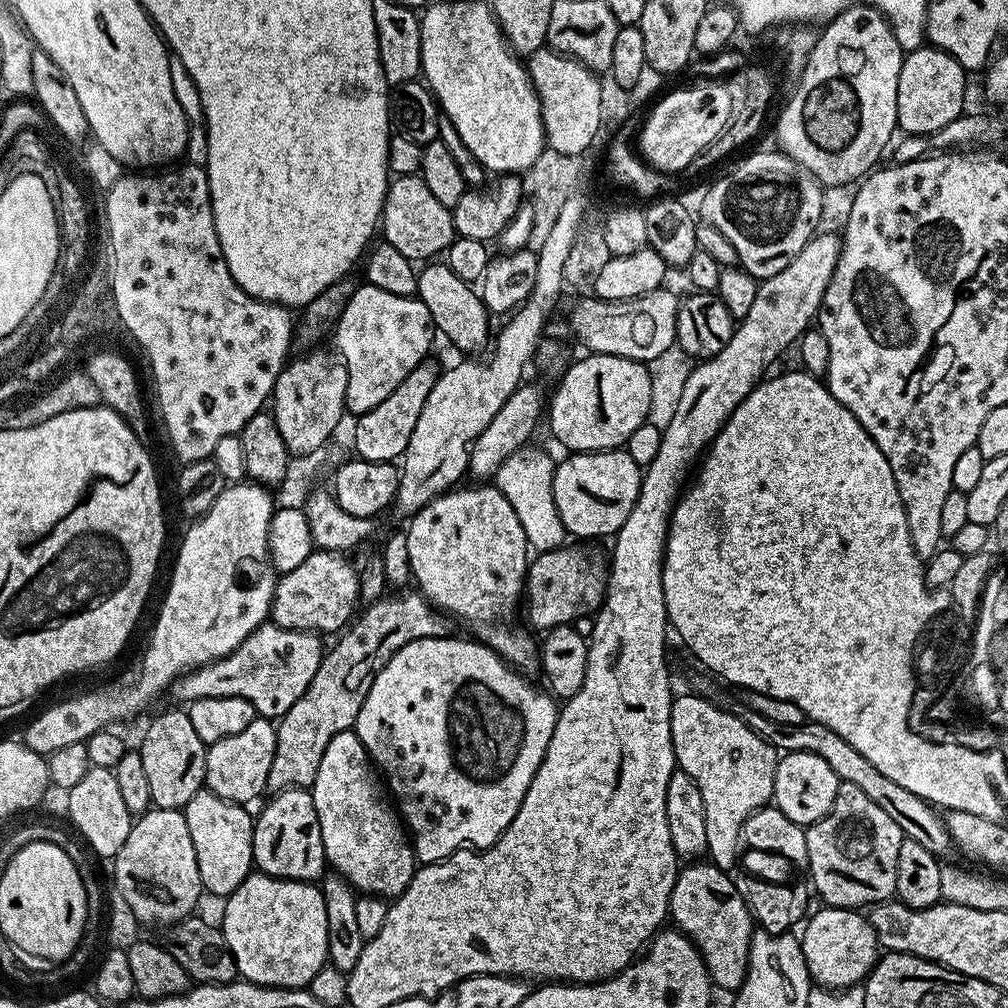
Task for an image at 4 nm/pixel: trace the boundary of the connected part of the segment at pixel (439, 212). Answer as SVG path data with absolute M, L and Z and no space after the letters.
M420 175L398 176L389 183L382 213L383 243L394 246L394 250L406 254L410 261L428 262L439 257L436 256L439 253L445 253L456 237L451 209L443 206L438 198L434 198L434 194L430 194Z

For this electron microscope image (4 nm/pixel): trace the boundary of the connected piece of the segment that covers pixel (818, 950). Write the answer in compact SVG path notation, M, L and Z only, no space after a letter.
M820 906L820 909L814 912L807 917L803 925L804 932L802 931L800 936L809 976L821 988L839 990L859 985L876 967L878 959L876 931L868 921L867 915L850 908L827 906Z

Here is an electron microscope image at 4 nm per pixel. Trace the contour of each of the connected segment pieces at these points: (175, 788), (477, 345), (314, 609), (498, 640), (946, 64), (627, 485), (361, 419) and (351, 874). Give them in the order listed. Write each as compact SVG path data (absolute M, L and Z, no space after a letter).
M187 711L164 712L154 717L144 732L144 741L138 744L138 750L142 754L142 763L146 765L150 798L155 807L182 810L186 802L204 788L208 749L194 731Z
M428 262L417 271L416 296L426 306L426 310L430 310L433 329L439 335L441 332L458 351L464 352L460 354L480 354L489 347L490 313L480 299L480 293L471 283L454 274L454 270L448 268L447 263Z
M313 550L300 566L283 573L274 590L271 623L299 632L339 633L353 619L360 599L360 577L348 558L339 552Z
M457 486L442 496L437 496L425 508L407 521L408 553L412 568L412 580L418 591L425 596L433 608L449 617L468 624L473 637L479 643L487 644L500 657L521 673L538 664L538 640L527 627L515 628L508 624L516 607L521 607L522 597L526 592L530 549L526 534L522 534L522 522L518 522L518 514L514 514L514 506L506 502L506 498L495 486L476 486L480 488L464 488Z
M922 46L907 53L898 74L896 126L907 135L930 135L966 112L964 91L968 88L966 69L940 48Z
M627 450L578 452L568 454L564 461L561 459L556 465L552 489L554 506L558 506L558 518L562 518L565 533L584 540L592 540L595 536L615 537L630 510L634 510L641 475L641 468Z
M425 360L399 383L389 397L384 398L378 406L361 413L355 419L357 422L354 426L354 446L359 459L391 463L403 455L414 432L415 423L422 414L426 398L430 396L439 373L439 369L435 368L430 360Z
M355 731L334 734L330 746L326 746L326 754L322 754L322 762L318 762L318 778L314 778L310 791L314 798L314 810L318 810L324 859L331 871L351 884L357 893L385 898L401 896L406 886L410 886L418 867L416 849L412 847L409 833L393 801L386 795L385 785Z

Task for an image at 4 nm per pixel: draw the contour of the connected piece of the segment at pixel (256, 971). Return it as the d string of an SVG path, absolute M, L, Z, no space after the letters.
M250 874L223 901L222 931L236 959L236 971L245 981L265 988L307 989L310 978L326 966L326 902L315 883L303 880L280 880L277 876Z

